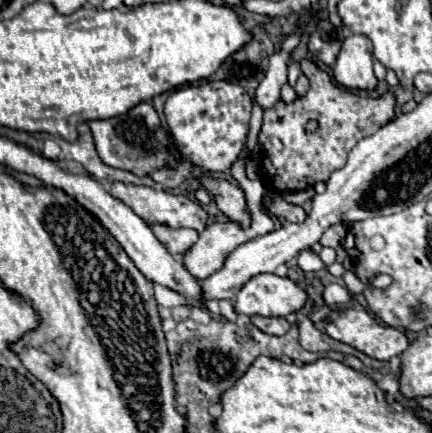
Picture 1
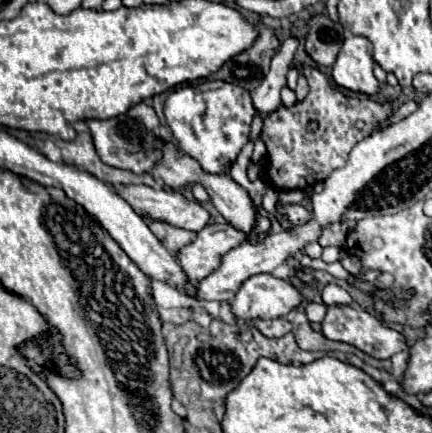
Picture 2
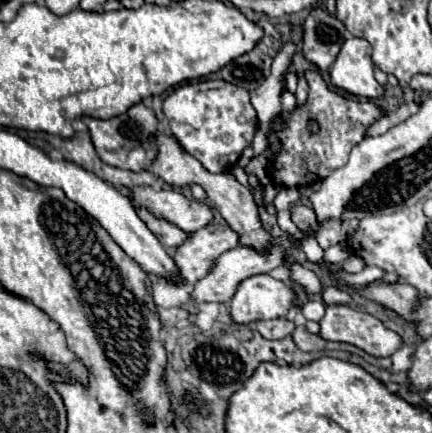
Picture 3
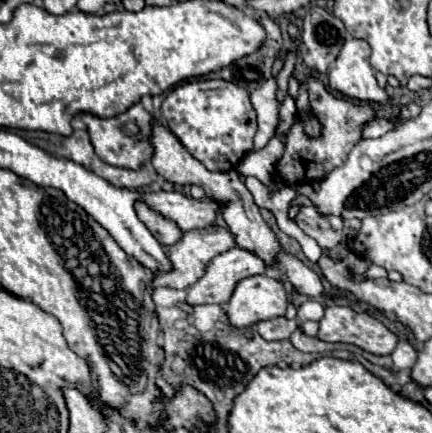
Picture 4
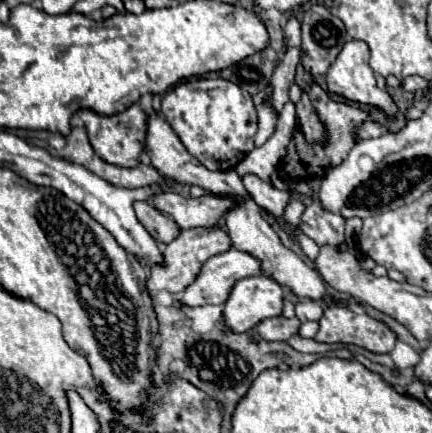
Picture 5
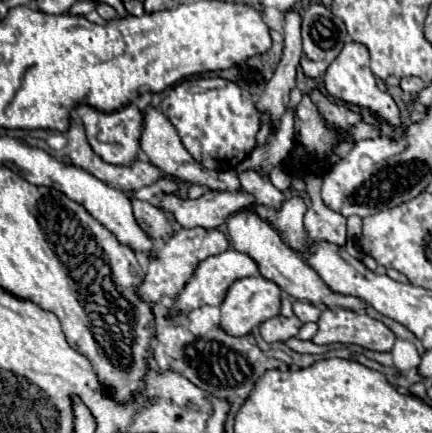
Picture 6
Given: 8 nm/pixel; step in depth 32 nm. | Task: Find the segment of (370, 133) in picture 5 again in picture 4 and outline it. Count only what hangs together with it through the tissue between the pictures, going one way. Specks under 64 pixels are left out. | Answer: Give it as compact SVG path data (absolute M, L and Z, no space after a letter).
M372 120L370 124L364 126L362 136L364 136L364 138L378 138L378 136L386 134L392 126L394 126L392 120Z

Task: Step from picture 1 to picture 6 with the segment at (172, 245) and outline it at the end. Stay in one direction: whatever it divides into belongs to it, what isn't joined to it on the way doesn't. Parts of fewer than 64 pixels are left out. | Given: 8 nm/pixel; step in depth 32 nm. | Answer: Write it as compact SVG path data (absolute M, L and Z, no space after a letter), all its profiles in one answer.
M132 200L132 206L134 206L134 216L138 220L138 224L154 238L154 240L164 240L168 242L174 234L174 226L172 222L166 218L166 214L148 204L148 202L142 202L142 200Z

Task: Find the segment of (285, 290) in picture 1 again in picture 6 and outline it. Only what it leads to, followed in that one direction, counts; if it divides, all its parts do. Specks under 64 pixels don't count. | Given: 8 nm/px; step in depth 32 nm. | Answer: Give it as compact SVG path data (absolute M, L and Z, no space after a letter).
M250 276L250 278L236 280L230 286L230 290L220 306L222 308L222 320L220 320L222 328L232 336L248 334L254 326L280 314L280 294L282 294L280 286L274 284L272 280L266 280L264 276Z

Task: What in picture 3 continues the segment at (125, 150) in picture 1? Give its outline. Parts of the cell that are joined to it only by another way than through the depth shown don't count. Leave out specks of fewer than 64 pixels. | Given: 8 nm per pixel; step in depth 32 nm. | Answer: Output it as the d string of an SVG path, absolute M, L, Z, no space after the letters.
M142 102L132 106L126 114L108 118L108 120L94 120L94 118L82 118L84 124L90 128L90 136L94 142L94 148L100 156L102 162L116 166L116 168L126 168L132 172L142 172L152 166L152 162L158 156L158 146L156 146L156 134L158 134L158 120L150 108L146 108Z

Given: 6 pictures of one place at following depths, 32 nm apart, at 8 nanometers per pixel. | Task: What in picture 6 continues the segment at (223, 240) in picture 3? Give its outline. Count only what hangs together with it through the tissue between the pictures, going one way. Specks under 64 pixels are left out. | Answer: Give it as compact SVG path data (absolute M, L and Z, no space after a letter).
M180 228L168 242L162 244L162 250L158 250L158 256L154 260L150 260L146 278L144 278L142 286L138 288L140 296L148 302L158 302L162 294L168 294L174 298L186 286L186 282L192 278L194 270L198 268L198 264L202 260L206 260L208 256L214 256L214 254L220 254L224 250L228 250L228 238L220 230Z

